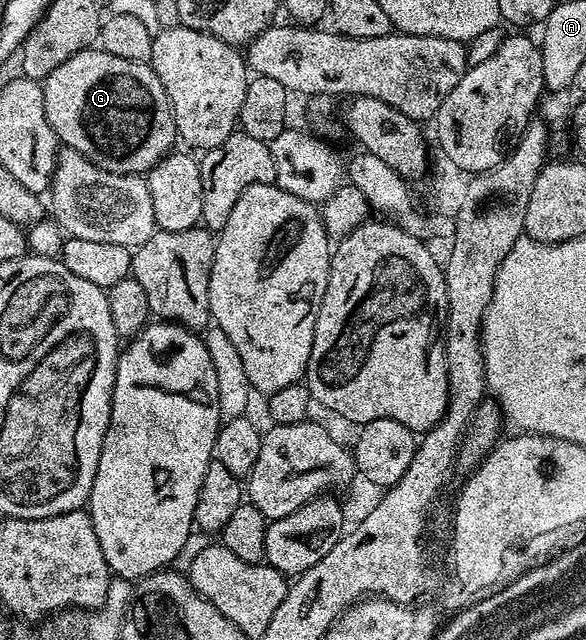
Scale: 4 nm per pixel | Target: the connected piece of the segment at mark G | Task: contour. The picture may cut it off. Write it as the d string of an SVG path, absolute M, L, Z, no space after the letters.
M87 49L68 57L68 61L64 61L62 65L56 65L56 69L52 69L52 73L48 73L48 77L41 80L41 84L44 93L44 113L48 117L48 125L52 125L52 129L56 133L59 144L63 148L88 157L88 161L92 161L92 165L96 165L108 173L145 176L161 159L166 158L175 150L174 139L176 143L178 127L174 124L174 114L170 108L168 97L164 93L164 85L160 85L160 77L156 77L156 73L151 69L149 62L137 63L132 60L124 60L123 57L113 56L112 53L101 49Z

